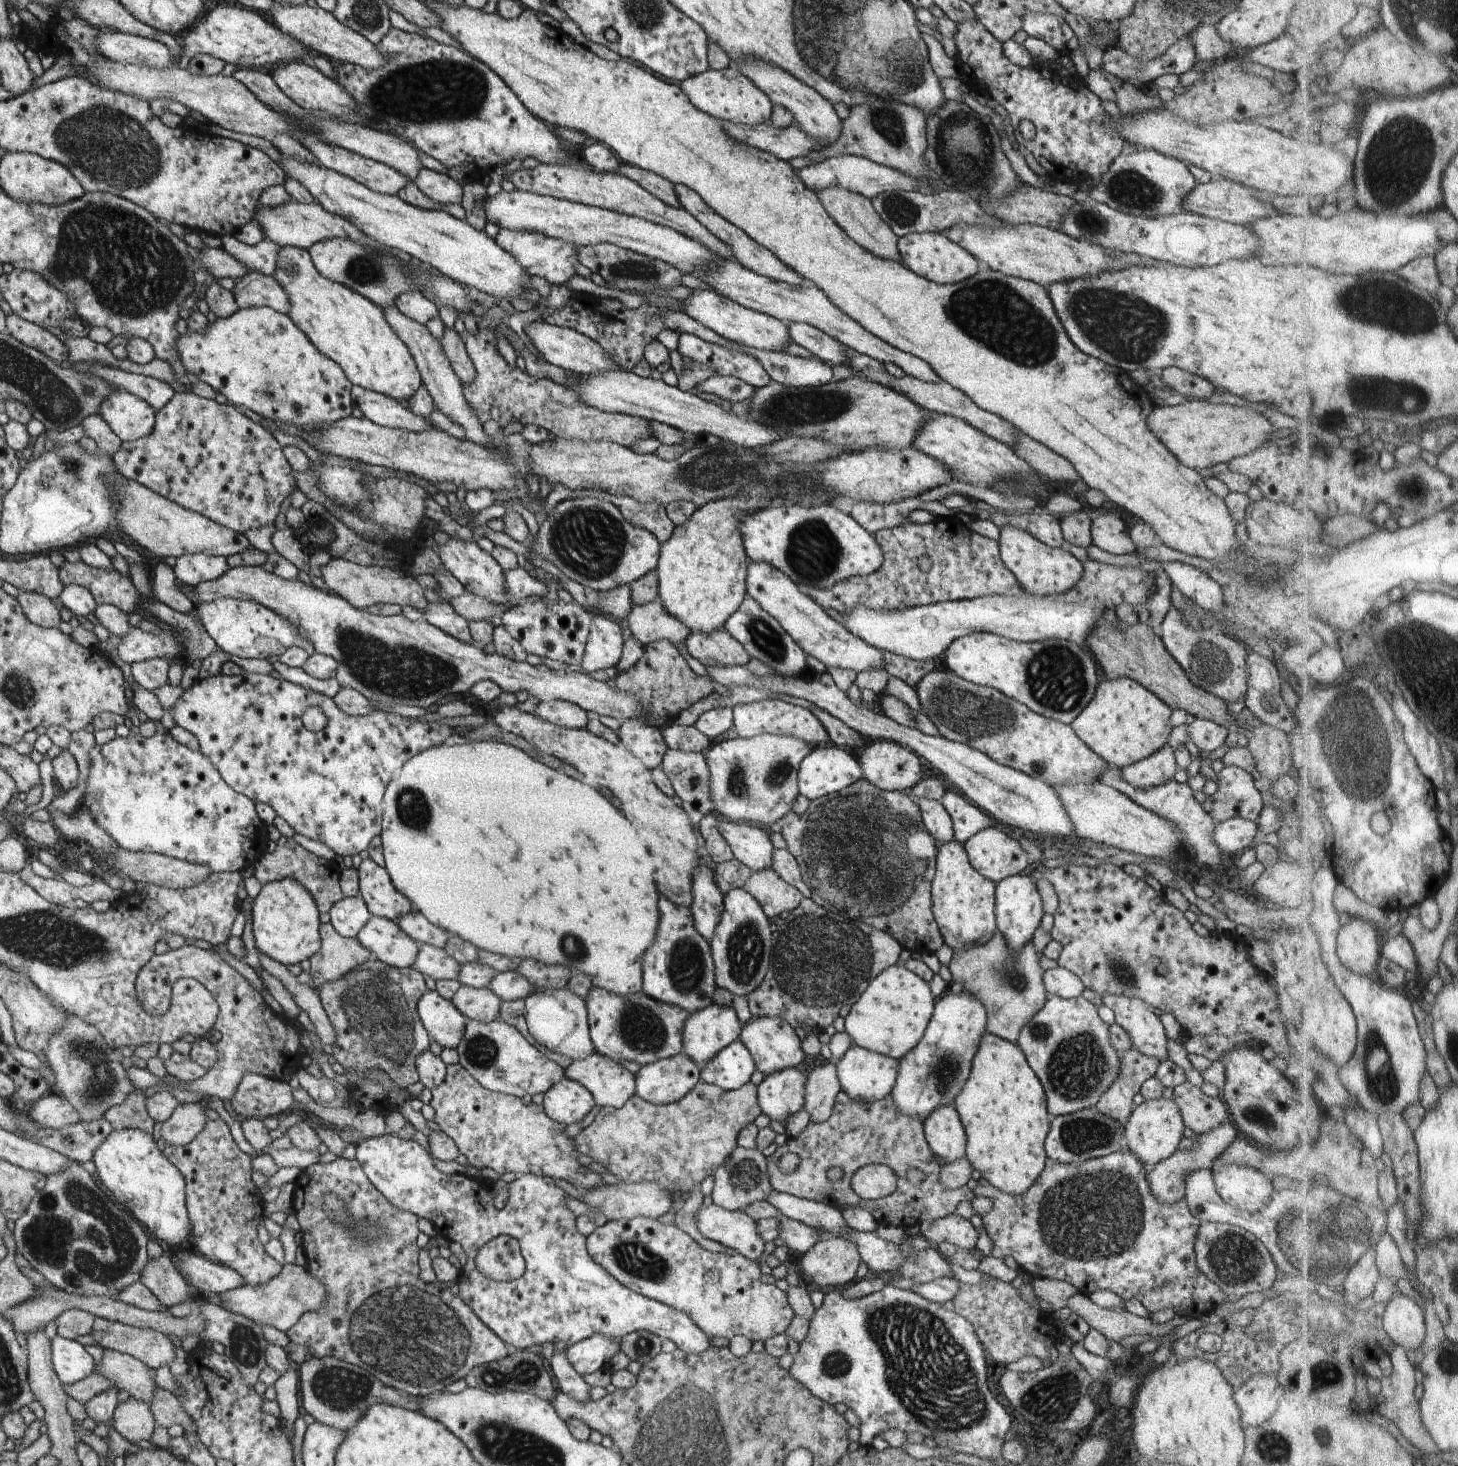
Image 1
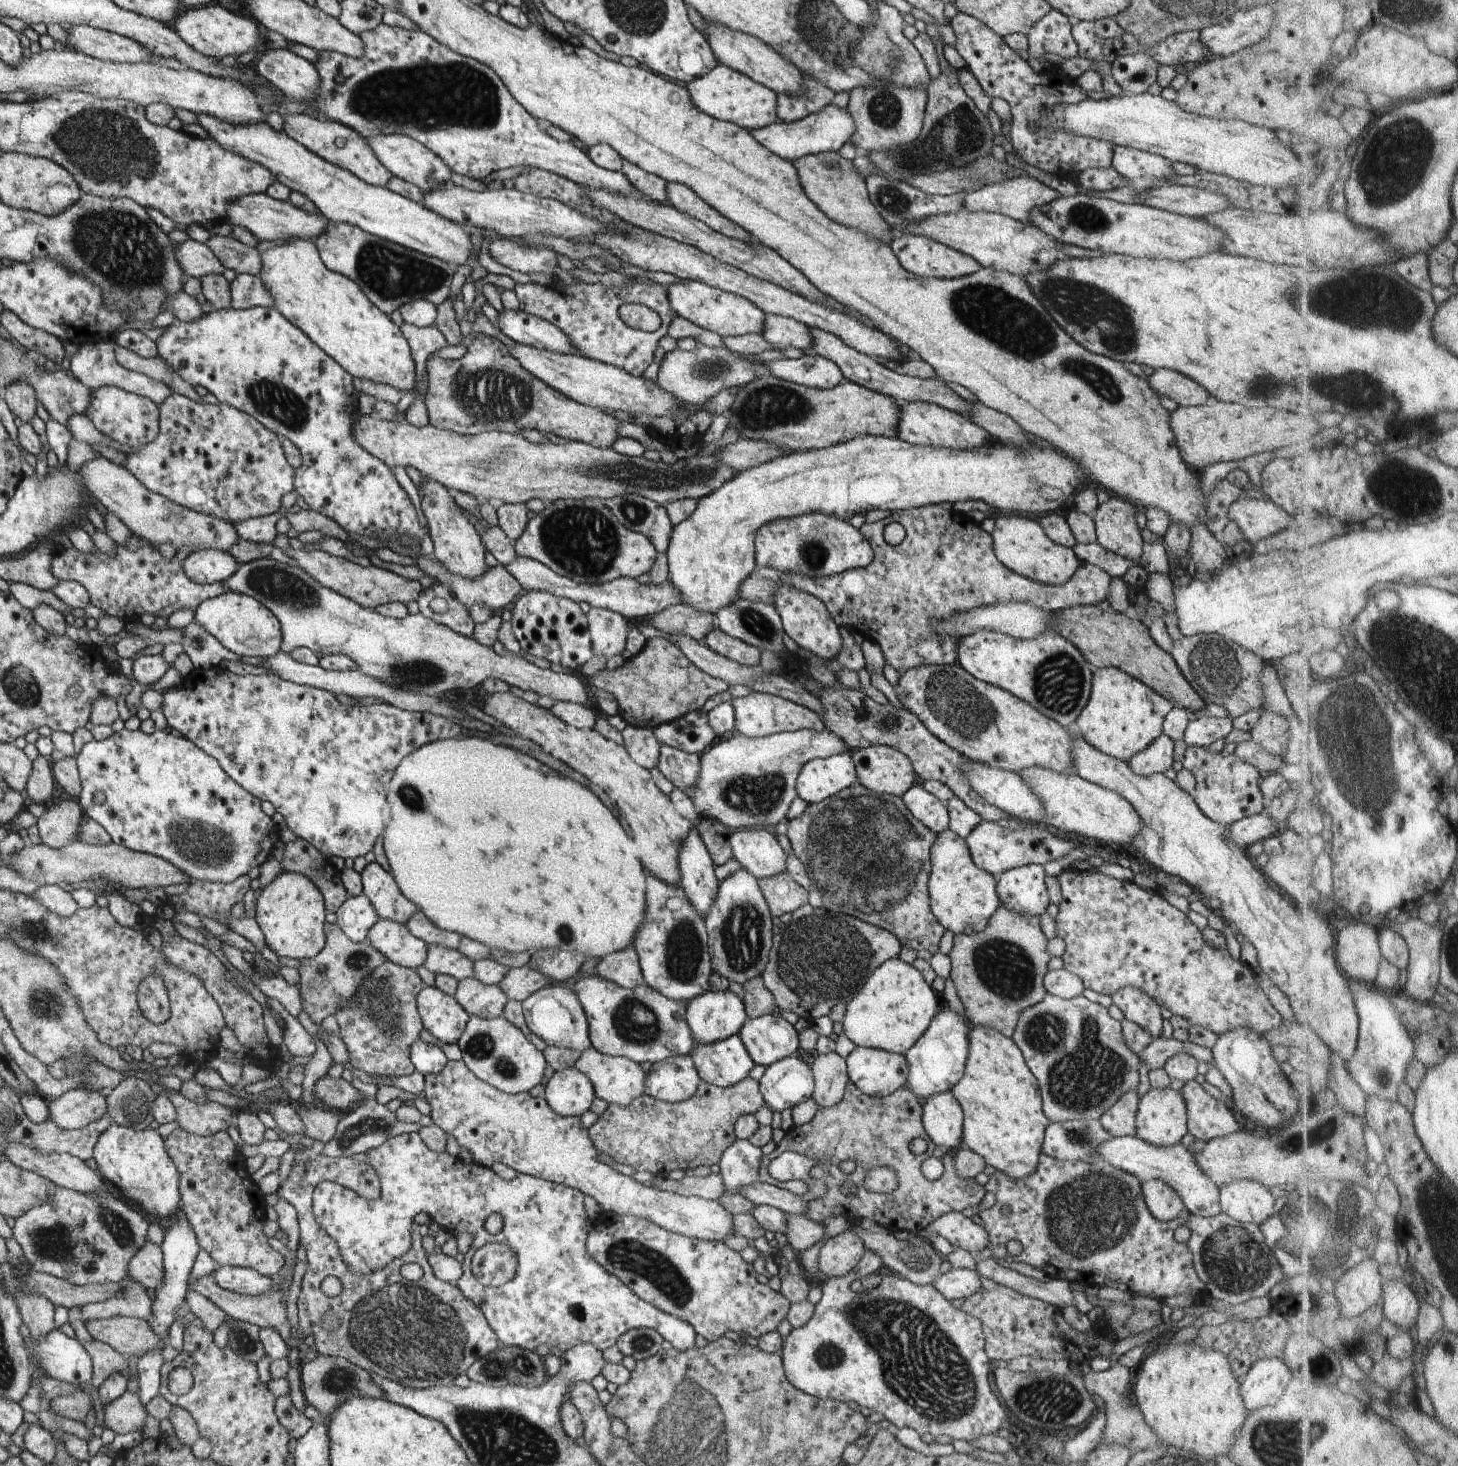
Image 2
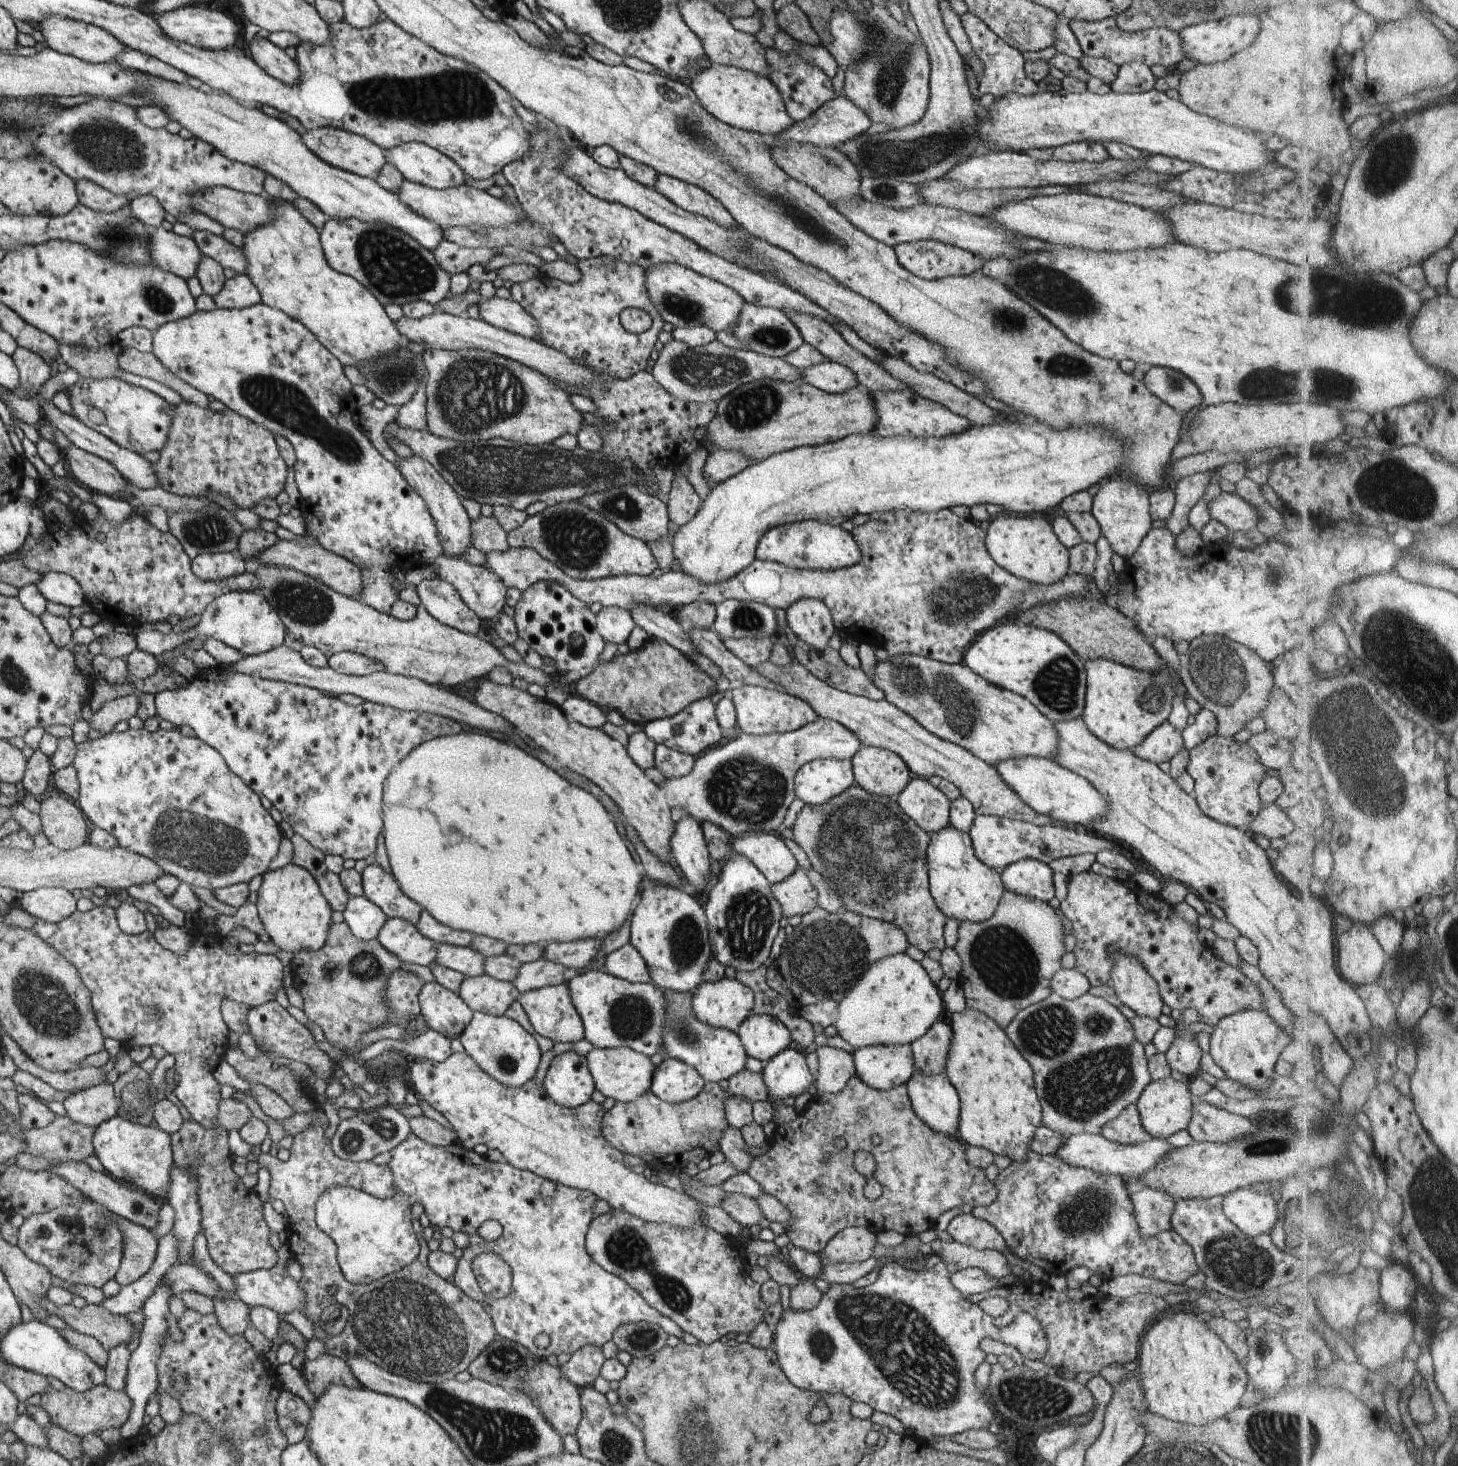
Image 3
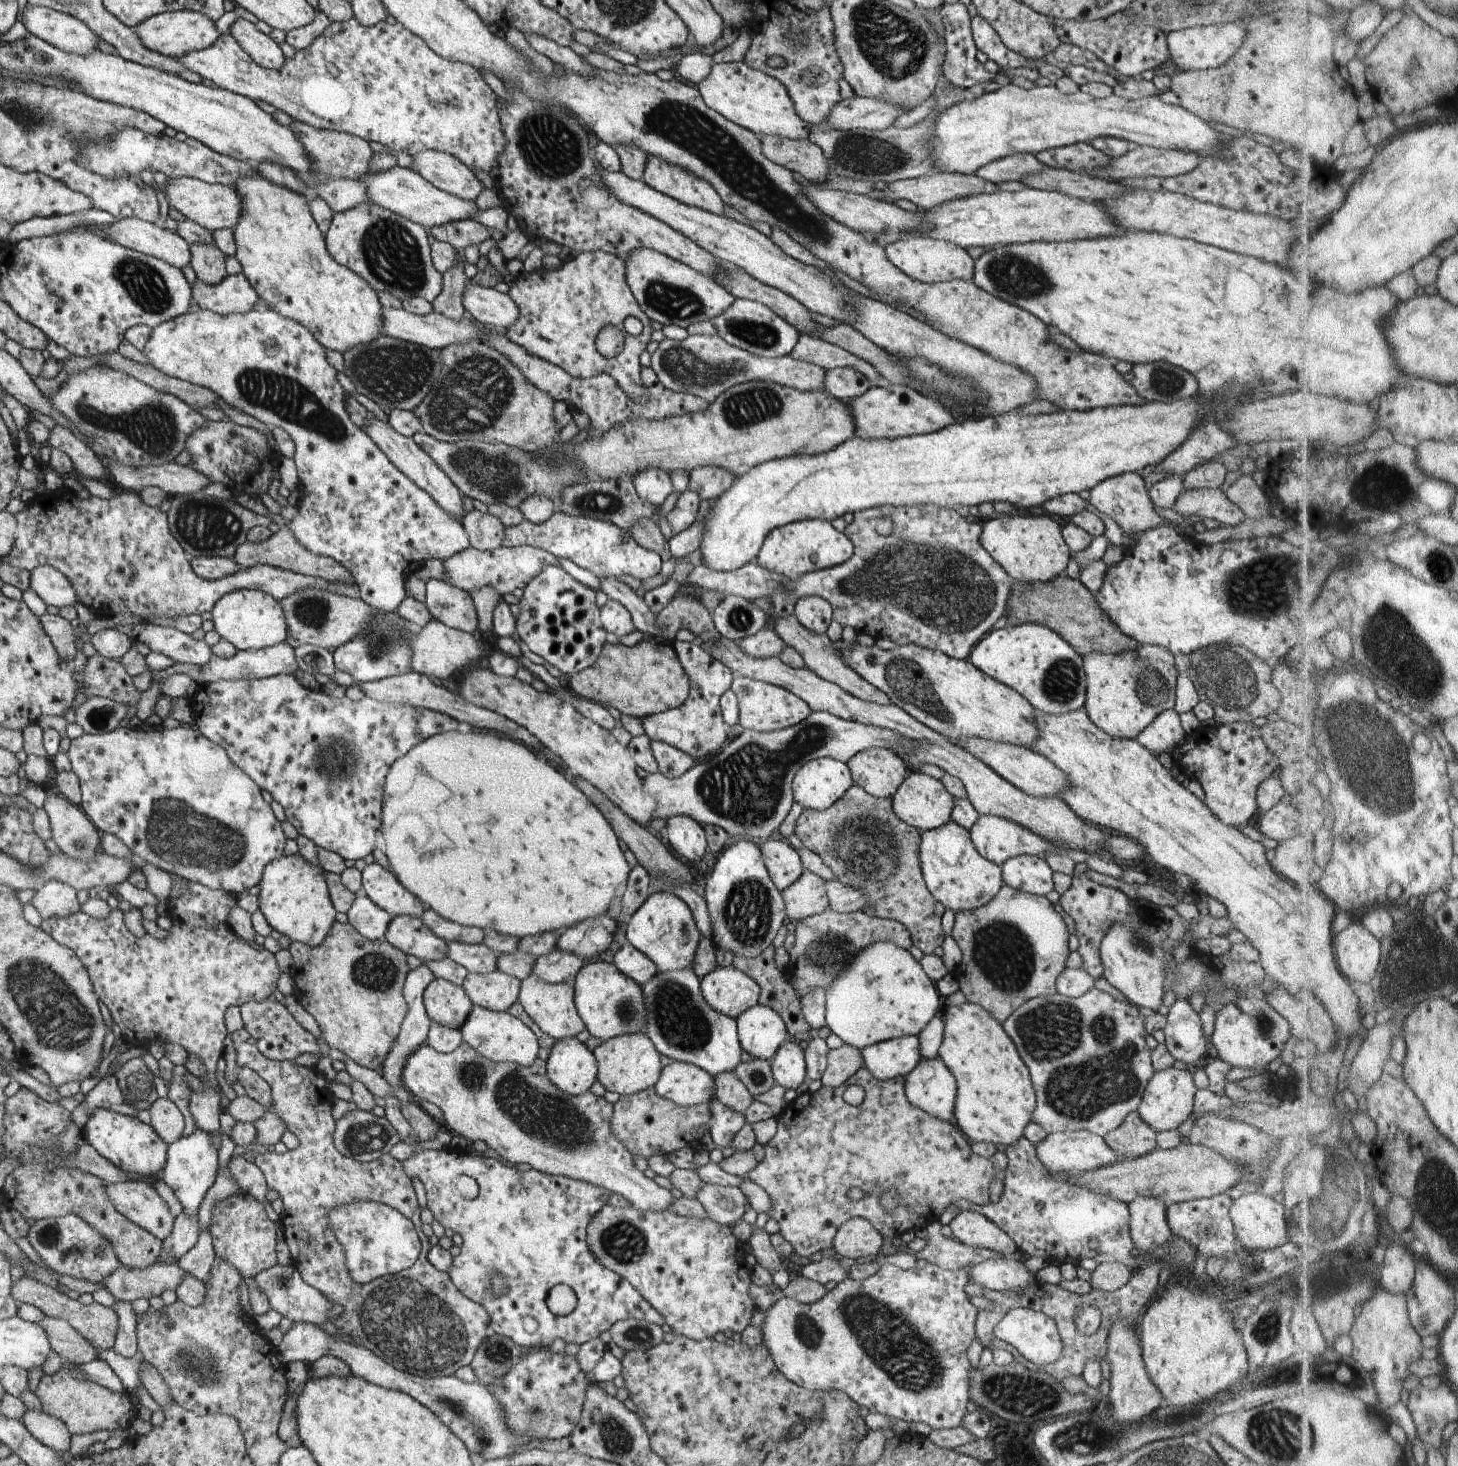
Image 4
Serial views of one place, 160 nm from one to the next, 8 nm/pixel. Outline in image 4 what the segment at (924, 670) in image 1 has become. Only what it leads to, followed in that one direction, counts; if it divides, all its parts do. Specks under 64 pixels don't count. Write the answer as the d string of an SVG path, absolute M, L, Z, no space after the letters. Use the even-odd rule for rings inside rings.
M930 503L873 506L856 511L853 515L852 522L847 524L843 533L853 542L854 552L842 564L803 574L795 581L762 568L756 562L730 572L715 571L703 564L694 568L682 587L700 596L704 592L718 591L724 597L738 595L750 601L763 596L770 599L774 591L784 584L797 598L814 594L824 597L833 608L833 620L843 627L852 626L858 634L869 634L875 639L890 638L897 646L914 643L921 647L940 649L952 658L969 659L973 649L1006 613L1014 582L980 544L982 521L968 522L960 509L942 508ZM886 517L893 522L892 532L888 536L878 533L878 522ZM520 545L517 547L498 547L481 551L472 546L460 553L456 553L448 560L444 560L443 581L465 590L477 591L481 587L490 587L499 594L500 598L509 595L516 588L522 590L534 575L537 575L545 566L560 565L553 554L539 547Z

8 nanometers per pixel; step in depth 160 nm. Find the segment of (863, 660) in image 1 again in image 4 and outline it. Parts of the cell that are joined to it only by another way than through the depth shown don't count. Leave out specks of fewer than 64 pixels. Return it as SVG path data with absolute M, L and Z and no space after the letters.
M816 594L800 596L795 606L795 615L800 624L813 633L826 633L833 620L833 608L824 597Z

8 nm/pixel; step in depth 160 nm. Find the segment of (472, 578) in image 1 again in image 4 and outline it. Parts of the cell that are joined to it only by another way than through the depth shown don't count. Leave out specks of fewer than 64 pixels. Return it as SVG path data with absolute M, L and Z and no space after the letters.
M370 414L367 423L363 426L366 434L374 439L379 447L394 462L401 471L410 477L412 482L417 483L422 490L425 490L444 510L448 511L453 517L462 520L465 514L463 512L463 502L461 490L452 481L452 479L434 462L433 458L413 439L398 432L390 423L380 420Z

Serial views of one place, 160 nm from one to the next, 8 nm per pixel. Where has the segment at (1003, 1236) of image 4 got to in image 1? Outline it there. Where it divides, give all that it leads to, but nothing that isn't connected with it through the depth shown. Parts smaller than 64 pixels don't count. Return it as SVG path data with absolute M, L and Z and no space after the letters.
M948 1215L941 1219L925 1220L920 1225L920 1236L928 1239L936 1246L940 1242L950 1242L961 1249L972 1251L975 1249L979 1233L970 1219L959 1215Z

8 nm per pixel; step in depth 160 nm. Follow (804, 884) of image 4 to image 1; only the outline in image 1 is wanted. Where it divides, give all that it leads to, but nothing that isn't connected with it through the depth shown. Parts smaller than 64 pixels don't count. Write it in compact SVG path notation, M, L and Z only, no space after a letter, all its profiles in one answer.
M772 868L753 871L743 887L758 899L766 916L775 920L782 912L798 908L804 898L800 890L783 881Z

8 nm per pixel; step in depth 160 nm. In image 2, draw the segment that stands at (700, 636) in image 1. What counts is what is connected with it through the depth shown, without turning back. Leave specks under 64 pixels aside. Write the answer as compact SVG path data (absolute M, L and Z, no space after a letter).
M712 629L704 638L704 644L713 651L745 667L760 668L761 650L744 641L731 637L722 629Z

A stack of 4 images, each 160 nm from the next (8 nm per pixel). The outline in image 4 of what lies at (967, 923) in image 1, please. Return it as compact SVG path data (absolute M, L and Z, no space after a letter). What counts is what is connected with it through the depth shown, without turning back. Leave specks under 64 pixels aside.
M950 821L938 828L923 831L919 842L921 871L930 894L955 913L984 906L1004 884L1001 867L984 858L972 842L970 833L957 822Z

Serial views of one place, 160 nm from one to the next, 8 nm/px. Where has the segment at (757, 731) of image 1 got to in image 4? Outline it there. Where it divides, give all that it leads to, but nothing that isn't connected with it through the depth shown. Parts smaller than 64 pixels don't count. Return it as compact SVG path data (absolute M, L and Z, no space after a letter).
M735 674L730 684L739 704L739 724L757 731L775 731L791 727L811 715L811 708L799 696L785 688Z

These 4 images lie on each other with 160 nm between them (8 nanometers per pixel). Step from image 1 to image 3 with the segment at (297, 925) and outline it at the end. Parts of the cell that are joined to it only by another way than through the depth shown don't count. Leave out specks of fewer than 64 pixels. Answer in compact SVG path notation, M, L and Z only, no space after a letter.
M289 863L264 873L257 894L257 911L265 932L282 950L293 953L301 950L317 951L325 945L332 910L328 899L322 894L320 884L310 871L296 863Z

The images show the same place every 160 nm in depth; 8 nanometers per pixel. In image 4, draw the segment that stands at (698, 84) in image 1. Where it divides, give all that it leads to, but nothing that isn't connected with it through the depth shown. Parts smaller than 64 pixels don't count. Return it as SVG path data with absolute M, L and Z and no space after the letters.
M744 61L714 63L710 74L699 82L698 90L712 110L759 137L778 135L794 140L809 138L810 124L798 116L786 87L777 78L750 68Z

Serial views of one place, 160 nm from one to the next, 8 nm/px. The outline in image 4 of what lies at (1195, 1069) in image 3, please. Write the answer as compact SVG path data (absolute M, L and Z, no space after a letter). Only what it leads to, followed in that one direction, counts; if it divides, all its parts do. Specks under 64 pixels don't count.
M1177 998L1167 1014L1163 1028L1165 1045L1175 1060L1182 1060L1188 1068L1206 1055L1203 1024L1197 1010L1187 998Z

